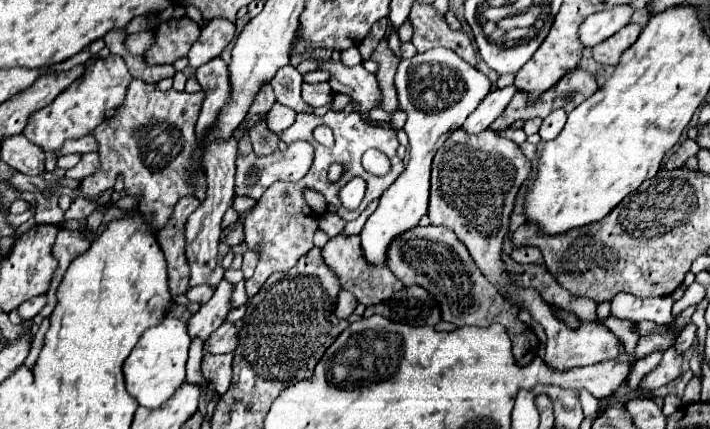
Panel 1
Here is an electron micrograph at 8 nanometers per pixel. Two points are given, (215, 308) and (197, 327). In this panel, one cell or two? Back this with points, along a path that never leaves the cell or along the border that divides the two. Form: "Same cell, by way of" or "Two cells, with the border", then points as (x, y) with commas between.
Same cell, by way of (207, 320)

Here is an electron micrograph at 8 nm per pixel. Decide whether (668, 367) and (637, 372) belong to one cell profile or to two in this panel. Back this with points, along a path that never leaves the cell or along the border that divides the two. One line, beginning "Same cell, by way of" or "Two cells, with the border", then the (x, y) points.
Two cells, with the border (641, 386), (644, 375), (652, 372), (658, 366), (658, 363), (662, 361), (665, 350)

